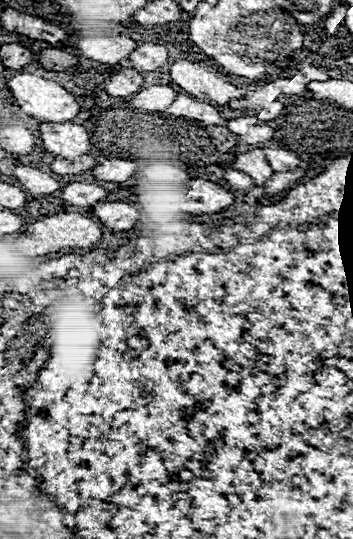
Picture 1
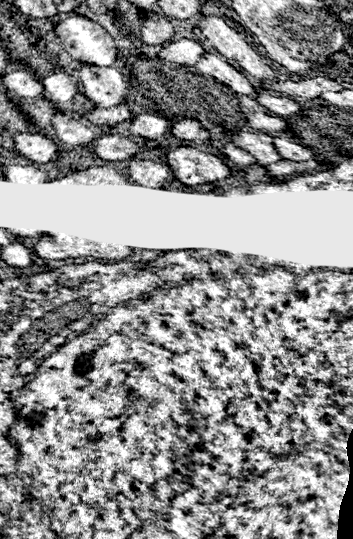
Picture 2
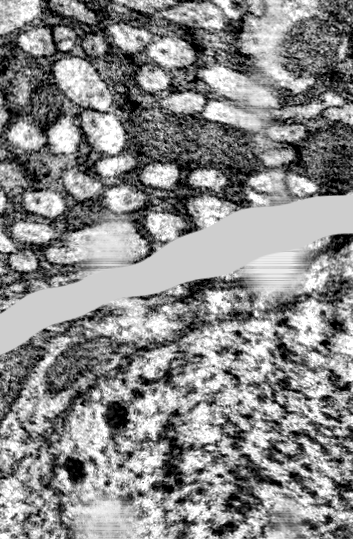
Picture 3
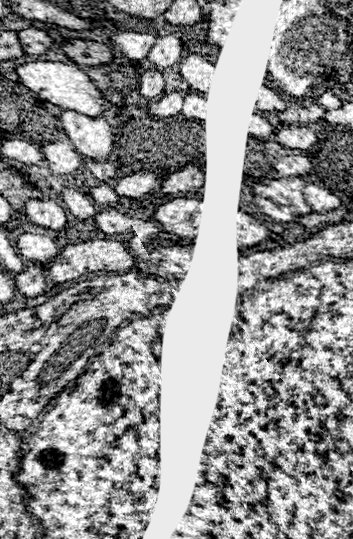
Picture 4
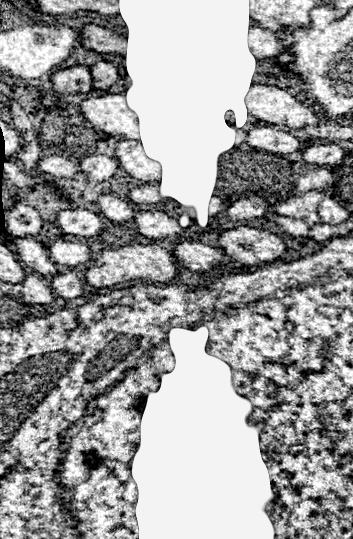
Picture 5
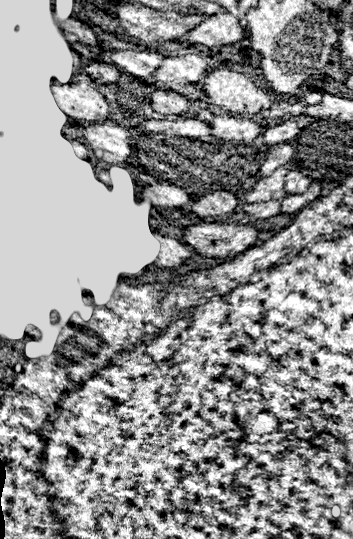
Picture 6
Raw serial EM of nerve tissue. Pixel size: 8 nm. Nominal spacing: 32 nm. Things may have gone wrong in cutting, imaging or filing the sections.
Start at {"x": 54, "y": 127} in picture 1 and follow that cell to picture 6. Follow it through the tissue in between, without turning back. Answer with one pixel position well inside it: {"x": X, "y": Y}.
{"x": 110, "y": 143}

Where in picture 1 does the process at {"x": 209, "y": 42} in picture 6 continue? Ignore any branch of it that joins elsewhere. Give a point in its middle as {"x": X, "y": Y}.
{"x": 165, "y": 10}

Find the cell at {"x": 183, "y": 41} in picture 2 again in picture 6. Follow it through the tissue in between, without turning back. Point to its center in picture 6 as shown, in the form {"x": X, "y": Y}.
{"x": 189, "y": 129}

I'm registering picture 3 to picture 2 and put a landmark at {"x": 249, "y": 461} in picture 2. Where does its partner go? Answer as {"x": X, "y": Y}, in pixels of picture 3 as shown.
{"x": 310, "y": 488}

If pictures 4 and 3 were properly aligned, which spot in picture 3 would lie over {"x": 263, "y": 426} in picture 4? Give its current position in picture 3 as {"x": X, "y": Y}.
{"x": 246, "y": 416}

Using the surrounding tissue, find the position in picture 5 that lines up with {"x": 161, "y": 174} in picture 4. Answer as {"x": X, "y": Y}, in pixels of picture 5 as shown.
{"x": 226, "y": 201}

